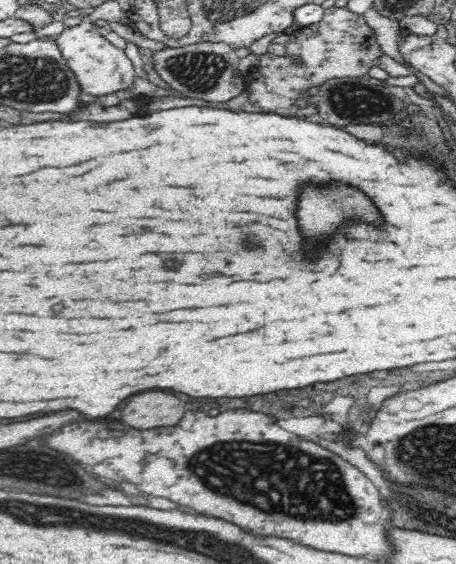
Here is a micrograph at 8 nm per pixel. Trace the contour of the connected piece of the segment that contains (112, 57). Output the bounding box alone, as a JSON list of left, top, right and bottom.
[56,20,135,98]

